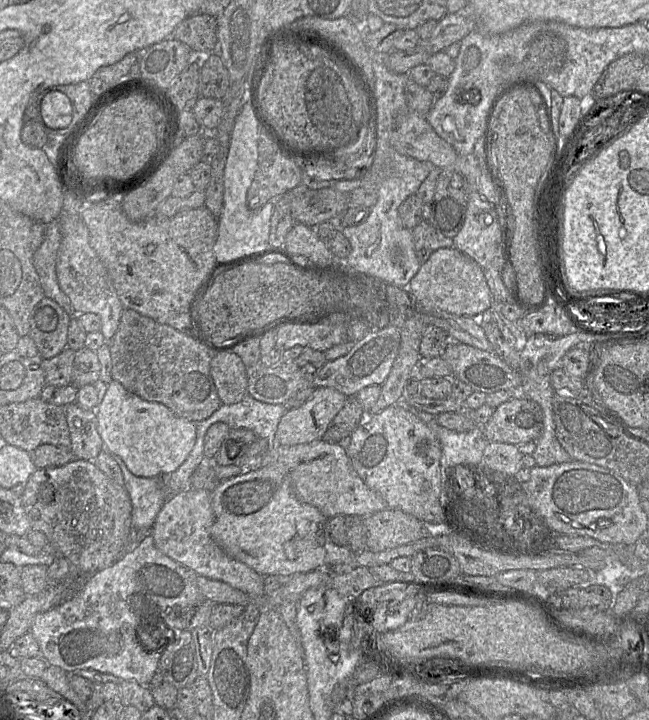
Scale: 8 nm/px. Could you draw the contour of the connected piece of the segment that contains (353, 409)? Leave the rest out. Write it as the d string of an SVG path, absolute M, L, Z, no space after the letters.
M347 397L343 408L328 426L324 440L341 444L345 448L345 442L365 418L366 413L357 398Z

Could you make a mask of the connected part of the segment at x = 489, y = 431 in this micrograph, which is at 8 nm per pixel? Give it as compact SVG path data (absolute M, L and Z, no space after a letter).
M515 394L495 408L490 419L482 426L489 442L521 445L536 441L543 429L540 405L522 394Z

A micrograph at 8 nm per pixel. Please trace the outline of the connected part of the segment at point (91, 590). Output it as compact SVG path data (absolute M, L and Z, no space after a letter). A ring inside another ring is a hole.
M149 531L113 565L88 576L74 596L36 615L29 631L39 644L41 657L49 665L65 672L93 669L147 686L157 672L165 644L169 642L165 630L172 630L174 635L186 630L186 611L205 600L197 586L197 574L157 549ZM140 625L145 625L145 632L152 633L153 641L148 642L158 643L157 650L147 650L141 644L137 635Z

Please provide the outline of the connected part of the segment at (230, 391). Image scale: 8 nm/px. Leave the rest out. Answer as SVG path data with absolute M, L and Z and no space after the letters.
M231 351L216 353L210 371L222 404L231 405L242 400L247 393L247 367L237 354Z

